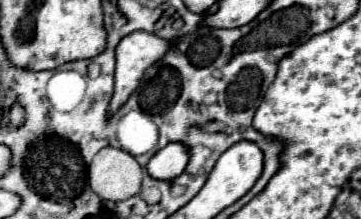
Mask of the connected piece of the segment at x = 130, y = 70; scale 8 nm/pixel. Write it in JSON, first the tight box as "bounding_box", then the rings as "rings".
{"bounding_box":[107,31,175,113],"rings":[[[133,31],[119,41],[115,49],[115,93],[107,107],[109,113],[115,113],[129,99],[129,95],[137,89],[147,67],[161,61],[169,47],[173,47],[173,43],[175,41],[163,39],[147,31]]]}

